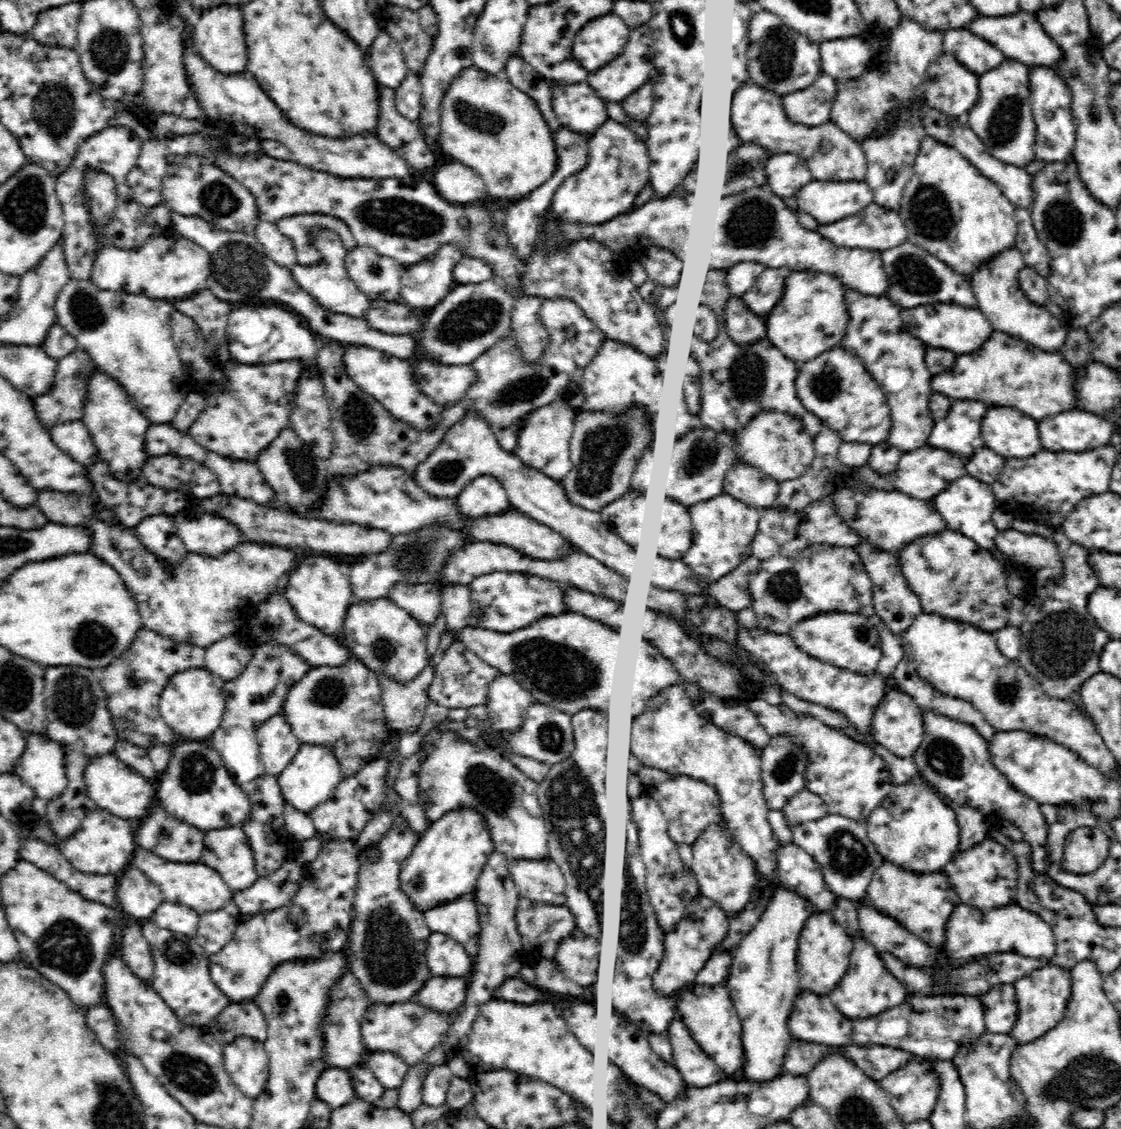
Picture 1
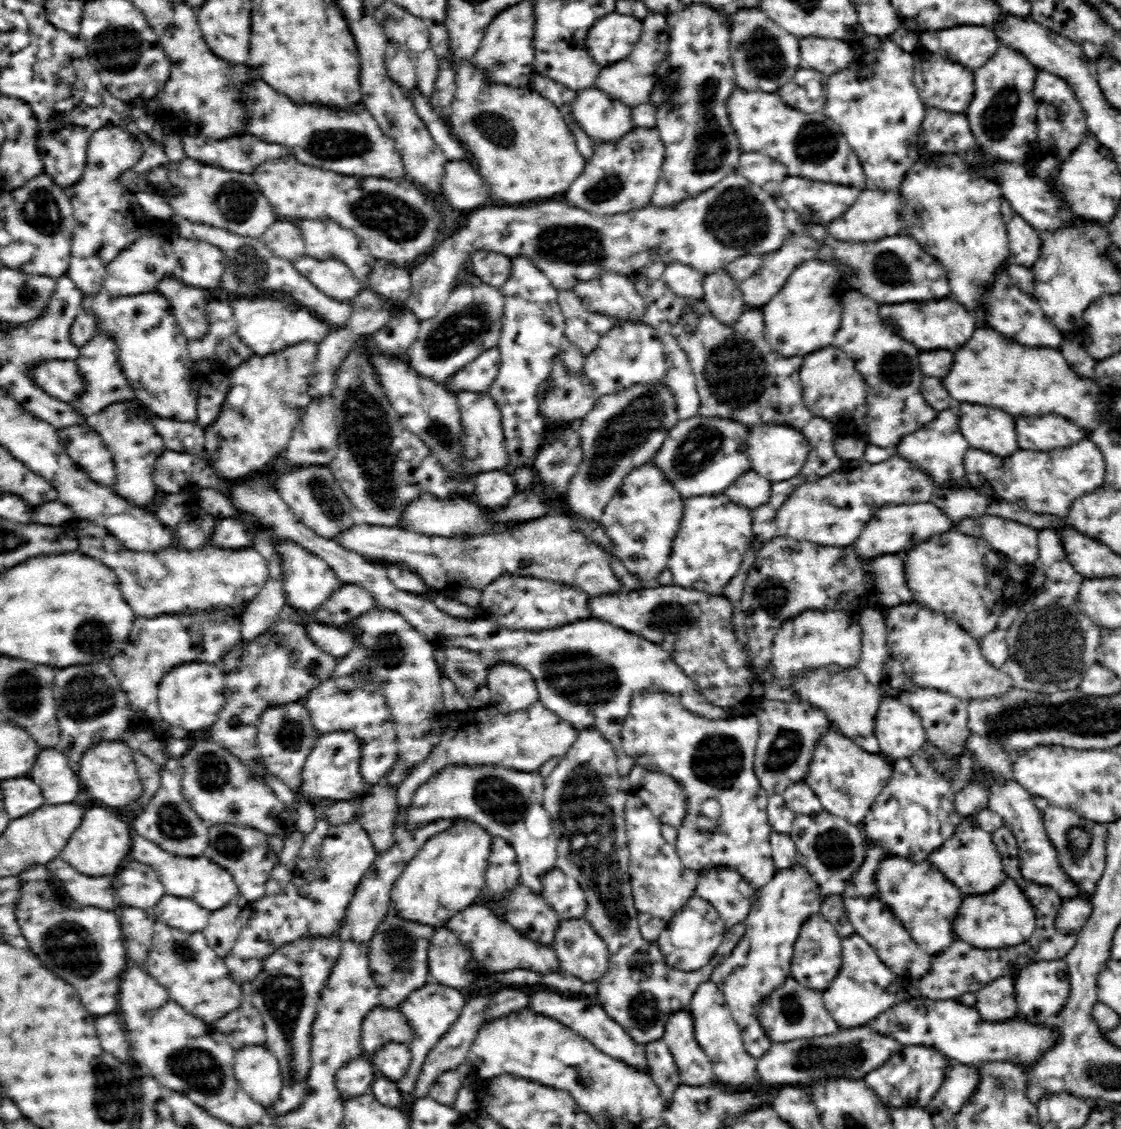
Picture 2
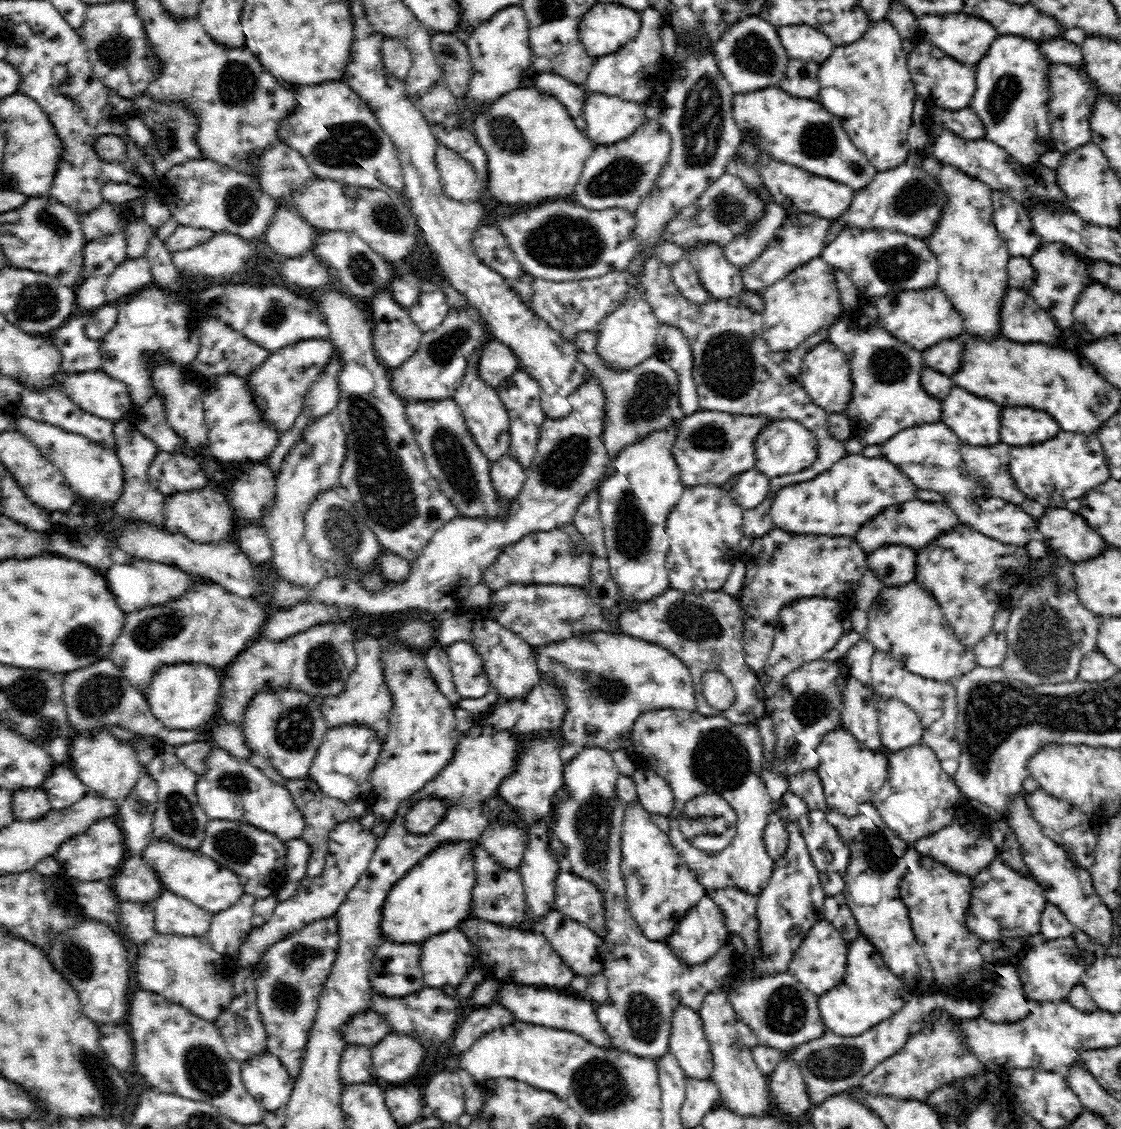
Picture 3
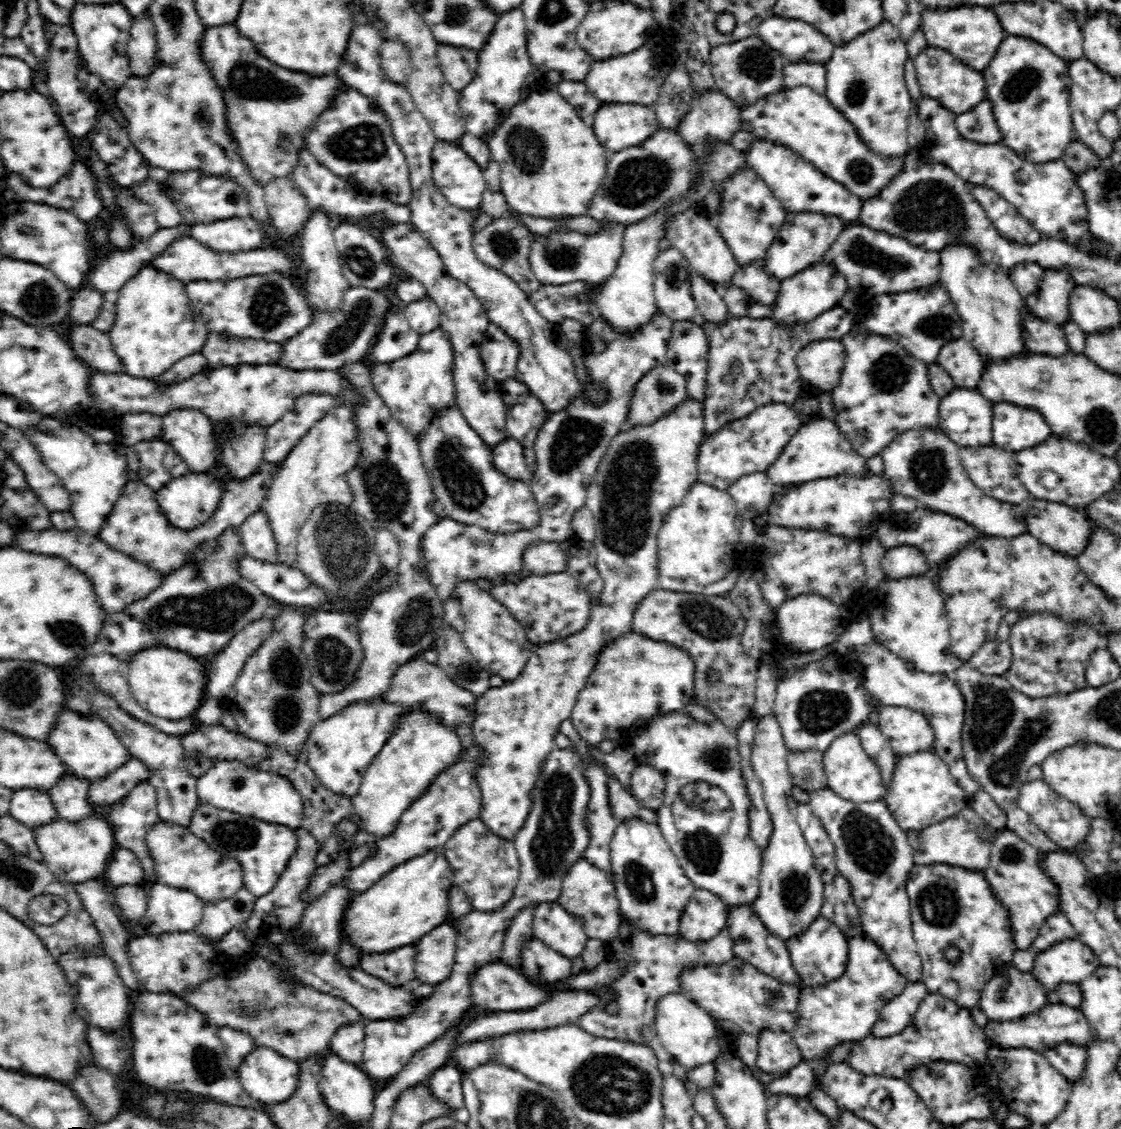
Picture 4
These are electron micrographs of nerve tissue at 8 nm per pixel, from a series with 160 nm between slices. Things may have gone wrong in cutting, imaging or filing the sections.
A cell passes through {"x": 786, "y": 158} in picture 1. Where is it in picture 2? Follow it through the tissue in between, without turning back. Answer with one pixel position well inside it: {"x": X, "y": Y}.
{"x": 765, "y": 172}

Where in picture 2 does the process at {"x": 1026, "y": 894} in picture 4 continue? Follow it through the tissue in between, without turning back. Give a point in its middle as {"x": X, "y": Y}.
{"x": 1004, "y": 919}

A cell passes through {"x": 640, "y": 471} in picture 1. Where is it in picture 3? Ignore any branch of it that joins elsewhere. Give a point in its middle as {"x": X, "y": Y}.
{"x": 710, "y": 447}

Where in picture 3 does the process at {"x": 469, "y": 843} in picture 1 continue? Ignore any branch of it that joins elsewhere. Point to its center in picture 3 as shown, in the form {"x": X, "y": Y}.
{"x": 437, "y": 896}

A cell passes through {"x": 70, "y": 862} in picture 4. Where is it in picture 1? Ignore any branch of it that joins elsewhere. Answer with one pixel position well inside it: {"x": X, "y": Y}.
{"x": 104, "y": 844}

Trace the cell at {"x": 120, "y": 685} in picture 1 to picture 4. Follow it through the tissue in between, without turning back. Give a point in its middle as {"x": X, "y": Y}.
{"x": 198, "y": 610}

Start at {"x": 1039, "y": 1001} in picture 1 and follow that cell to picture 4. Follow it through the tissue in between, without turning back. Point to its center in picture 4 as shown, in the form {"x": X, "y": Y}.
{"x": 1070, "y": 962}

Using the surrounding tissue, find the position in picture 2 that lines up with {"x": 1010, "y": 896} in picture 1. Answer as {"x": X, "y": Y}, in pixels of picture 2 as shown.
{"x": 1001, "y": 895}

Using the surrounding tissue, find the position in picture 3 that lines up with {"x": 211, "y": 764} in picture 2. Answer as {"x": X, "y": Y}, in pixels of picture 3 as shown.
{"x": 215, "y": 769}

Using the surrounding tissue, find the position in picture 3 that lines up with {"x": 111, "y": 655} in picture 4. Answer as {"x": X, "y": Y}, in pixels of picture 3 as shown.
{"x": 115, "y": 660}

